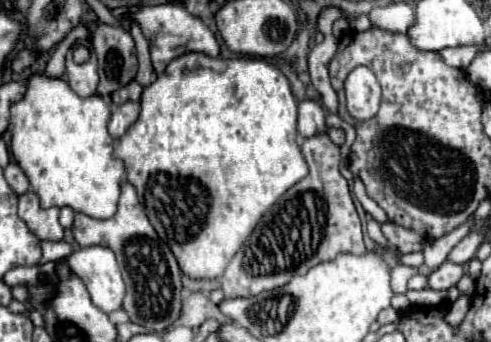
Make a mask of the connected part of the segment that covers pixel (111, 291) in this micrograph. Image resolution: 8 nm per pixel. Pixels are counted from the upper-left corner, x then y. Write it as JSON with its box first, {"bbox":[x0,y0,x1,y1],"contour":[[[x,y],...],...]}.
{"bbox":[64,246,124,312],"contour":[[[86,246],[74,250],[64,258],[70,272],[74,272],[86,284],[94,306],[104,312],[120,308],[124,298],[124,280],[118,270],[114,252],[104,246]]]}

